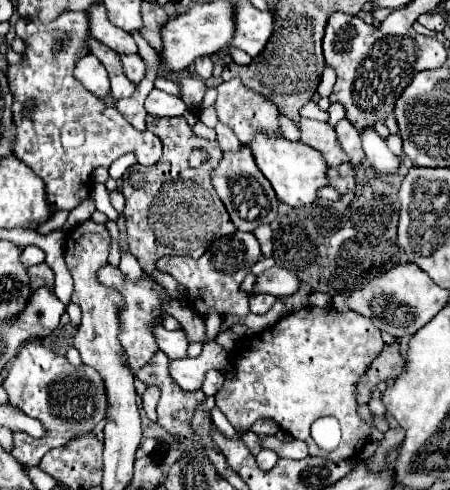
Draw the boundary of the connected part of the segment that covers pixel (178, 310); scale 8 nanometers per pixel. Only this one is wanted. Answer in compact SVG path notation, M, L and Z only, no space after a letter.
M169 296L167 302L163 302L163 310L167 310L167 314L179 320L181 328L187 332L189 342L205 342L205 322L199 318L199 314L195 314L191 308L183 306L179 300Z

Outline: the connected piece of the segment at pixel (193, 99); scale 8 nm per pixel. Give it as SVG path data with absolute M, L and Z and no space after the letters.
M187 76L183 80L177 82L183 90L183 102L189 106L189 108L195 108L197 104L201 104L203 100L203 94L207 92L207 84L203 80L197 80L193 76Z

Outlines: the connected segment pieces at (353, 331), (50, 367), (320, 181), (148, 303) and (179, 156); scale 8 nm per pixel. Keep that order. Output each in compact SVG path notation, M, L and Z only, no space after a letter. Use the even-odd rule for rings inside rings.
M305 306L299 312L283 316L275 326L263 330L261 338L259 334L255 334L243 340L243 348L235 350L235 374L225 378L221 390L215 394L215 404L237 432L249 430L259 418L271 418L279 424L281 430L285 430L297 440L307 442L311 456L321 456L335 462L355 458L359 456L359 450L363 450L369 438L369 426L361 418L357 418L355 384L381 350L381 332L375 332L375 326L369 318L363 318L355 312L341 314L333 306ZM321 416L333 416L341 424L343 438L341 446L337 448L337 454L323 454L309 436L309 426Z
M31 340L19 348L3 380L3 388L7 390L11 404L21 408L25 414L41 420L49 430L45 438L31 438L27 434L15 432L13 456L25 466L39 464L45 452L67 444L77 432L87 432L105 418L107 402L101 376L91 366L71 366L65 356L57 356L39 340Z
M255 134L255 138L249 142L249 148L253 152L255 164L263 172L263 176L271 182L277 198L289 206L307 206L315 200L317 188L327 184L327 164L323 156L313 150L311 146L305 146L303 142L291 142L283 136L269 136L269 134Z
M111 264L103 266L97 276L99 276L99 282L103 282L105 286L117 288L117 290L125 296L125 306L123 306L123 310L121 310L121 334L119 334L119 340L121 340L121 344L123 344L127 356L129 356L129 366L131 366L133 370L139 370L139 368L143 368L143 366L151 360L151 356L157 352L157 342L155 342L151 330L147 328L147 324L149 324L151 318L159 318L159 320L163 318L165 312L161 310L161 296L167 296L167 292L165 292L165 288L163 288L161 284L155 284L155 282L149 280L149 278L143 278L139 284L131 284L131 282L121 274L121 270L113 268Z
M147 116L147 130L157 134L163 142L161 160L155 166L133 164L121 178L121 192L125 196L123 216L127 220L129 252L139 260L145 274L157 278L161 272L155 268L155 262L161 256L185 254L199 258L213 240L235 232L235 226L211 186L211 170L215 170L215 166L219 166L219 158L223 158L219 144L195 136L183 116ZM193 148L207 150L209 162L203 168L189 168L187 158Z

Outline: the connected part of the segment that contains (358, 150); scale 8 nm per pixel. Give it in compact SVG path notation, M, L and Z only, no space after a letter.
M345 118L335 126L335 132L337 132L337 140L339 140L343 152L349 156L349 164L353 164L355 168L359 168L361 162L363 162L363 158L365 158L363 146L359 142L359 132Z

